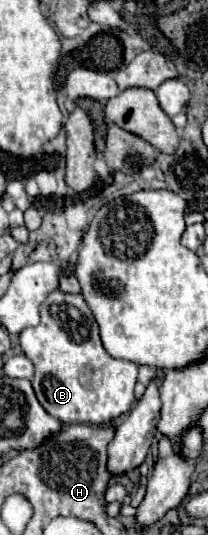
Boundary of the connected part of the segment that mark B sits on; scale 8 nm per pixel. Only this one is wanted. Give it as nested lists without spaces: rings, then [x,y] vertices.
[[[60,289],[50,293],[46,301],[40,305],[40,325],[28,327],[20,333],[20,347],[36,367],[36,373],[32,377],[32,387],[36,391],[38,401],[54,419],[62,423],[104,425],[128,413],[132,403],[136,401],[134,385],[138,377],[138,367],[128,361],[118,361],[106,353],[98,335],[98,323],[82,295],[62,293]]]

